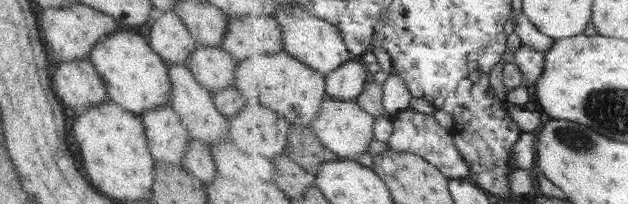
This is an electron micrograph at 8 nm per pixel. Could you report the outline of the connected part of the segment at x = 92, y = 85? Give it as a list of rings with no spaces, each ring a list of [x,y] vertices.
[[[87,58],[60,61],[50,79],[59,102],[76,113],[108,99],[101,76]]]

